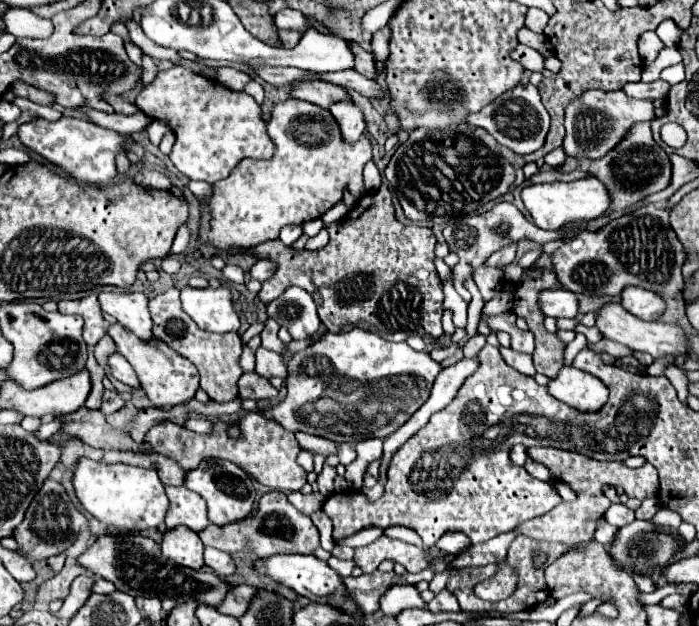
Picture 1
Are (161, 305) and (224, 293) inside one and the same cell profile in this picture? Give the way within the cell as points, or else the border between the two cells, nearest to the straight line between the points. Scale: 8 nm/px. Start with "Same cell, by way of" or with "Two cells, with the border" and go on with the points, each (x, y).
Two cells, with the border (181, 290), (181, 305), (184, 312), (202, 330), (215, 333), (237, 332)

